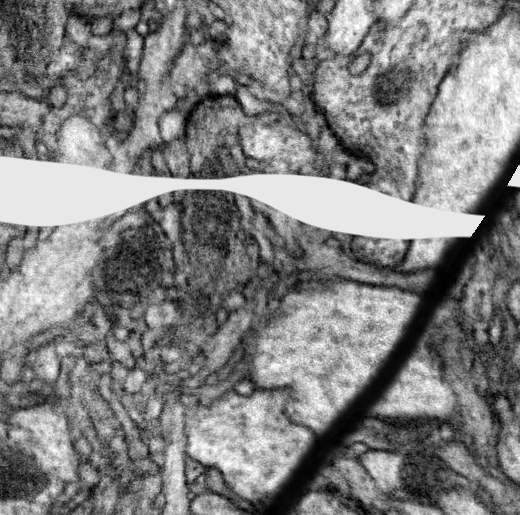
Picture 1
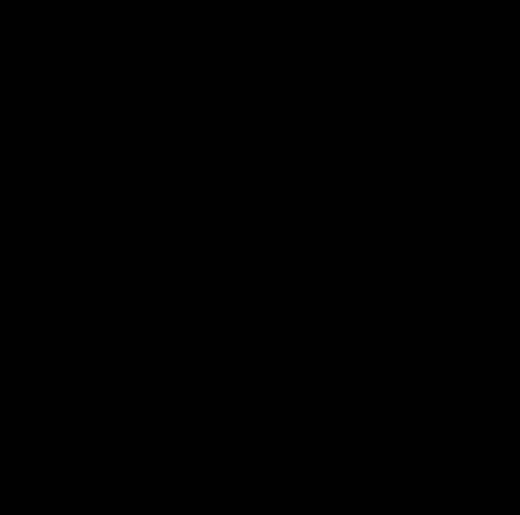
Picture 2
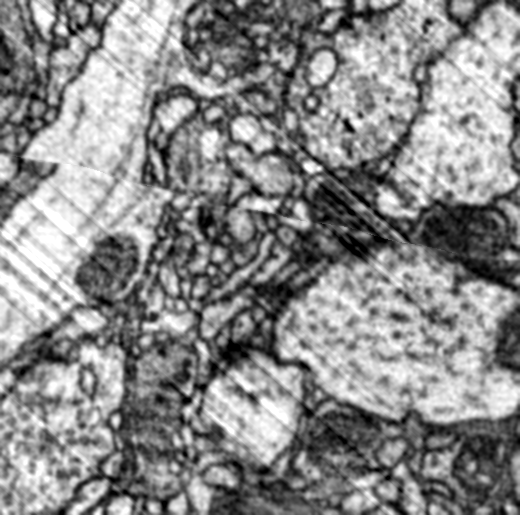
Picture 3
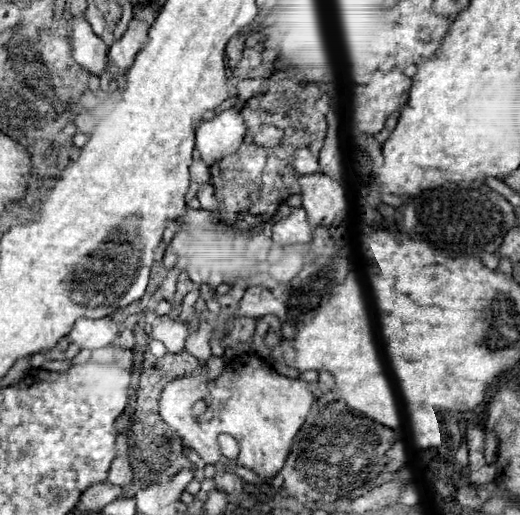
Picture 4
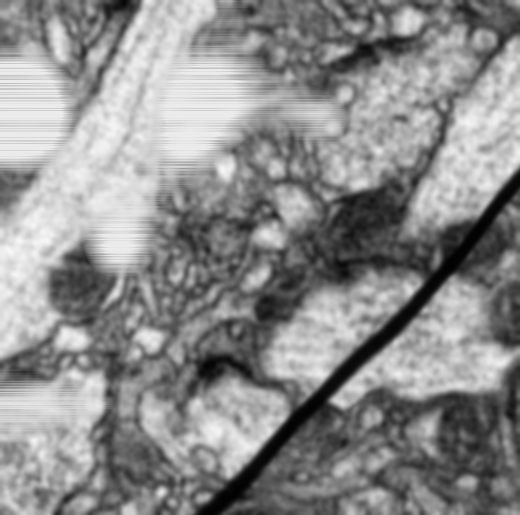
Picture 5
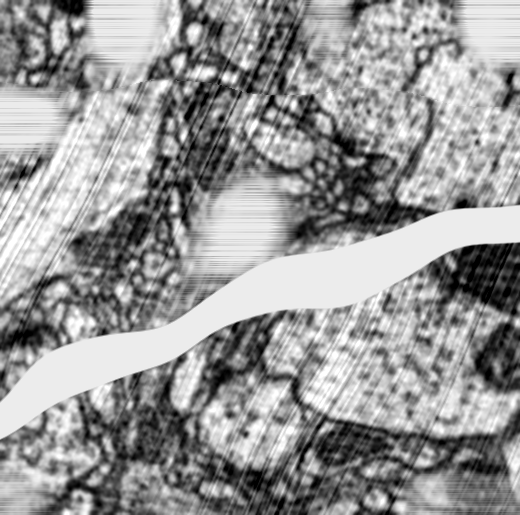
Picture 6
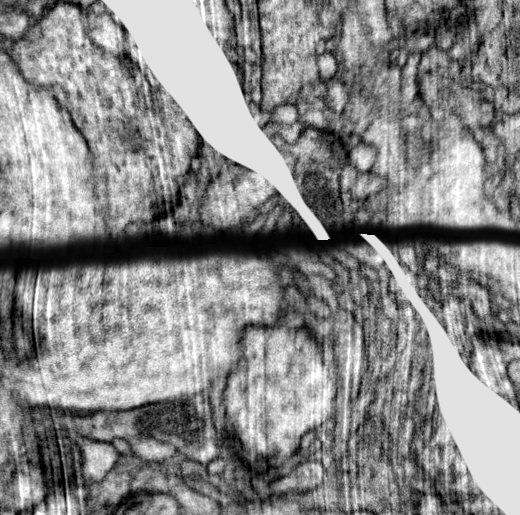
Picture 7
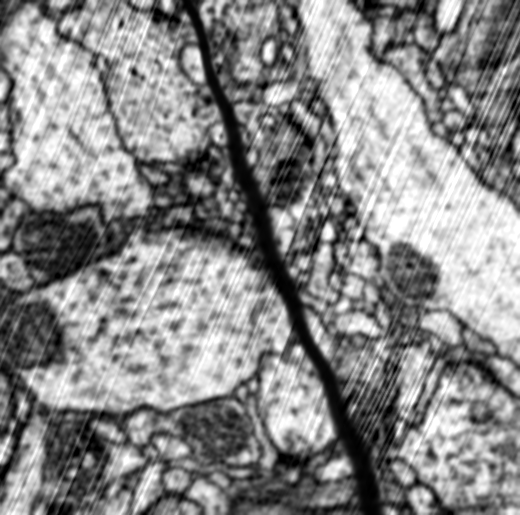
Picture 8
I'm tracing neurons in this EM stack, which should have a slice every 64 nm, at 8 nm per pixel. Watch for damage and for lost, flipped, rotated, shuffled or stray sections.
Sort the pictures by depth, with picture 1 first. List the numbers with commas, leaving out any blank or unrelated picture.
1, 7, 6, 8, 3, 5, 4

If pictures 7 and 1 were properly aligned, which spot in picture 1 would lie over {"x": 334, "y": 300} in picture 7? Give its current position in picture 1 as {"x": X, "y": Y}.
{"x": 202, "y": 370}

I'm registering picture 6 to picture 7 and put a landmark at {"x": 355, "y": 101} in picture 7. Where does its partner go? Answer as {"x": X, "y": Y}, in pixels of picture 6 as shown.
{"x": 160, "y": 67}

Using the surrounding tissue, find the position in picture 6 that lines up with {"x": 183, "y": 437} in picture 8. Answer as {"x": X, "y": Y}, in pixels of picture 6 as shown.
{"x": 375, "y": 457}

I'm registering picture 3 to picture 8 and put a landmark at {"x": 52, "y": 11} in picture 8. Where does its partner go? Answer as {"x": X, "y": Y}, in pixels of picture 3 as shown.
{"x": 472, "y": 16}

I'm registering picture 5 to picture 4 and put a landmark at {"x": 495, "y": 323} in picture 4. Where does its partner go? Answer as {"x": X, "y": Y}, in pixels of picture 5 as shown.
{"x": 513, "y": 317}

